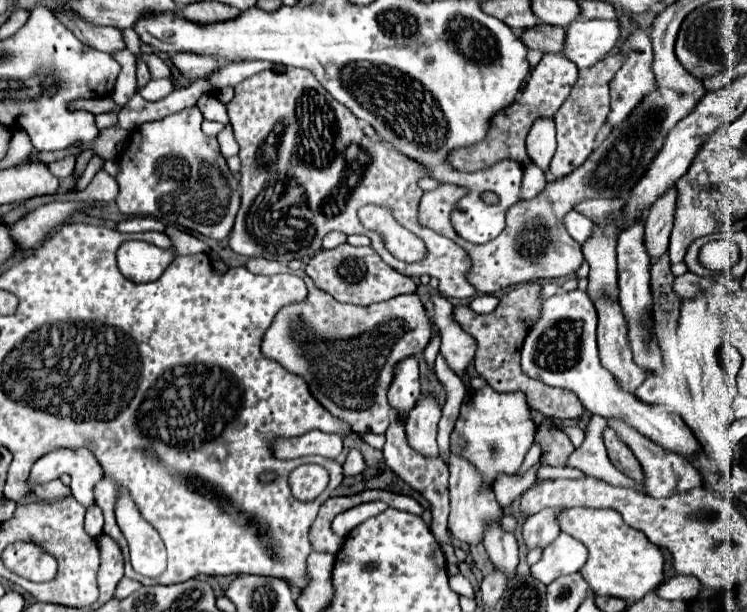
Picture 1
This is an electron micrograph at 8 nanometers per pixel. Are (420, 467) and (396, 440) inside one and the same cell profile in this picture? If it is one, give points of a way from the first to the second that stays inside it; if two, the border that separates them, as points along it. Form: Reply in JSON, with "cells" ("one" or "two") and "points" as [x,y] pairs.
{"cells":"one","points":[[410,464],[405,454]]}

